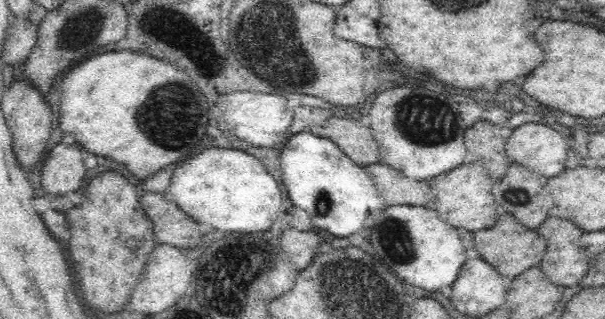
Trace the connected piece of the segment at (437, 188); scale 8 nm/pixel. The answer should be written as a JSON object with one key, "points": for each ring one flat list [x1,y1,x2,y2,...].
{"points":[[463,163,441,173,428,181,434,193,435,205,432,205,438,216,453,227,463,227,467,231,481,231,489,229,498,220,501,214,499,205,492,194,492,181,481,164]]}

